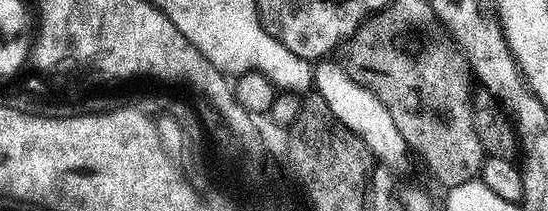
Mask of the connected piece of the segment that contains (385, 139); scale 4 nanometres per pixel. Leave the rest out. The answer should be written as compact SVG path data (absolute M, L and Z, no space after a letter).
M331 59L320 60L312 72L312 84L314 92L322 98L326 106L329 107L330 113L337 118L347 130L354 131L360 137L366 152L377 157L385 163L401 163L407 156L406 138L403 137L397 129L396 123L393 121L388 109L371 91L365 87L361 87L355 80L350 79L349 75L344 71L338 62L331 62Z

